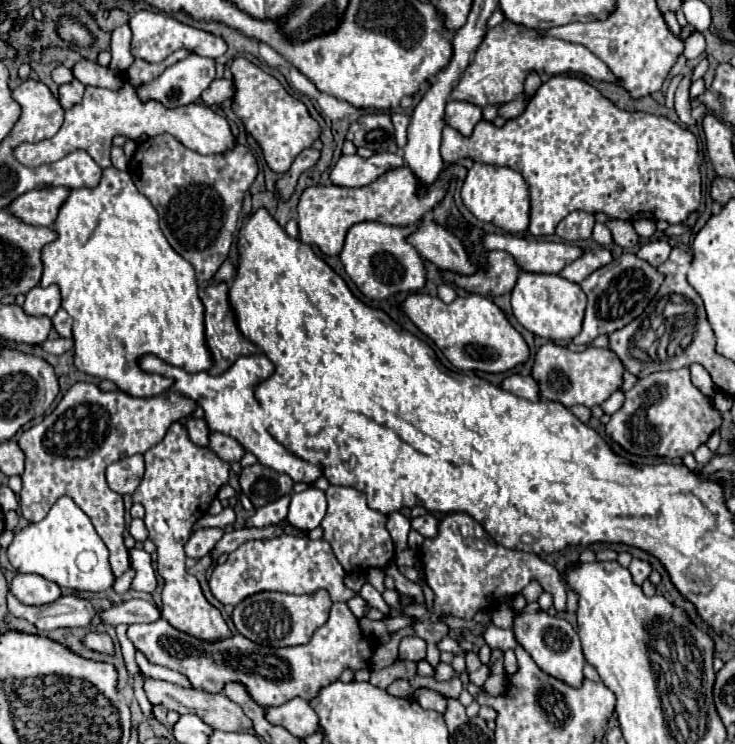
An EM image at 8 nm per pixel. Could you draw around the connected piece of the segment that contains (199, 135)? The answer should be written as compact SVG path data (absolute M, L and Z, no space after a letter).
M179 49L173 55L169 55L161 63L147 63L141 59L135 59L135 63L123 73L123 89L119 91L109 91L109 89L99 89L99 87L87 87L83 101L65 111L65 123L63 127L49 139L37 141L37 143L23 143L15 149L15 157L19 163L27 167L39 167L45 163L55 163L63 159L65 155L83 149L87 151L103 169L111 167L109 161L109 151L111 151L111 139L115 135L123 135L127 139L137 139L141 135L155 137L161 133L171 133L175 139L179 139L185 147L201 153L201 155L221 155L225 151L231 151L237 145L237 137L231 133L231 127L225 117L217 115L205 105L187 105L181 109L165 109L157 101L147 101L141 103L141 99L135 93L135 85L153 81L163 73L163 69L175 65L183 57L191 55L187 49Z

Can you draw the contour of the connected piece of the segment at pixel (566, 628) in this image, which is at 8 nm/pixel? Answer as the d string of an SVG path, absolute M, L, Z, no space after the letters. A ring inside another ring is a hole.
M529 603L525 607L525 613L515 617L515 625L513 625L515 637L519 641L519 645L523 645L527 649L527 653L537 661L537 665L551 677L563 681L569 687L581 687L583 685L583 651L581 651L581 641L577 631L569 625L569 621L565 621L563 617L551 617L543 611L537 609L535 603ZM555 637L557 637L557 651L555 649Z

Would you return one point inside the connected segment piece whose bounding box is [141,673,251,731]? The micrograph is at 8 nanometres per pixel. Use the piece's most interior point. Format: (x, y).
(216, 709)

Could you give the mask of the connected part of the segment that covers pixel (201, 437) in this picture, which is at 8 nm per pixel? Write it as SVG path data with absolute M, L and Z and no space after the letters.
M191 417L187 423L185 423L185 427L187 427L187 431L189 431L189 437L191 437L191 441L195 443L195 445L201 445L201 447L207 447L209 445L209 427L207 427L207 423L203 421L203 419L195 419L195 417Z

